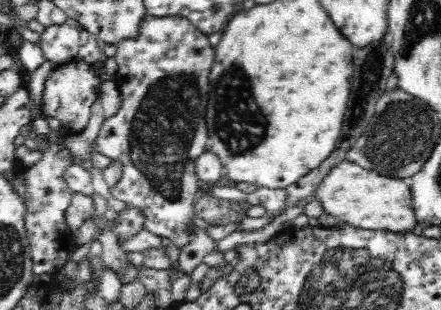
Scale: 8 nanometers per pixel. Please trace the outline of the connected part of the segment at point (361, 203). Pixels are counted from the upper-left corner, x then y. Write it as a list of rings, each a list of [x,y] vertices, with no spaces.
[[[354,161],[339,162],[315,190],[316,203],[340,223],[365,230],[411,231],[417,225],[408,181],[381,176]]]

